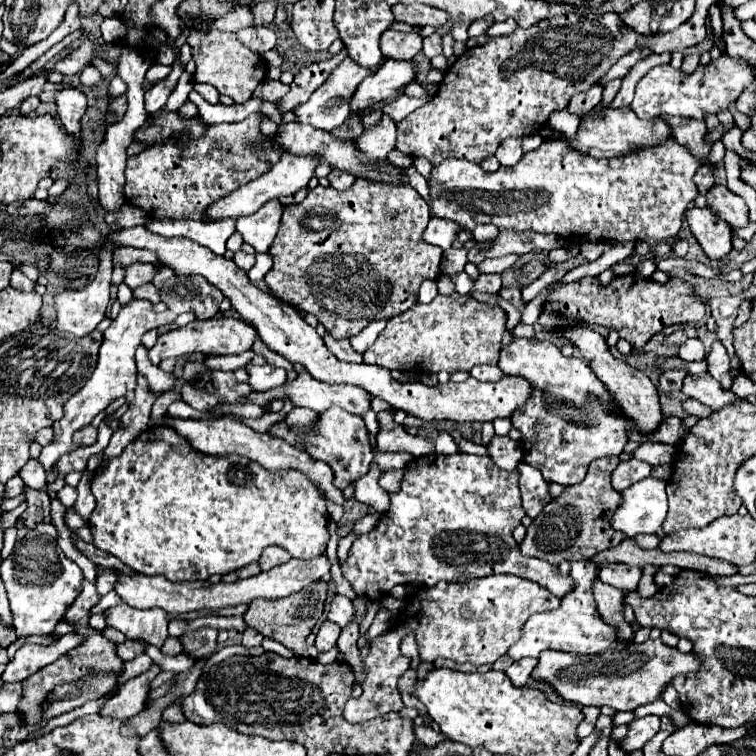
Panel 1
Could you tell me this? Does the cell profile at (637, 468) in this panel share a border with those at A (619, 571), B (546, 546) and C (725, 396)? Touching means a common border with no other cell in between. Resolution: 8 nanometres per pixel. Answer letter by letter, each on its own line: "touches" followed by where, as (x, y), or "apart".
A: apart
B: touches (611, 481)
C: apart

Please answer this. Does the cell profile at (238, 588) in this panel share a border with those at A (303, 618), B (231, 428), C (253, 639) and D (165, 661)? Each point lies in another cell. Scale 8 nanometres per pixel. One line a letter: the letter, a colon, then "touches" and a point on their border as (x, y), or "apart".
A: touches (286, 596)
B: apart
C: apart
D: apart

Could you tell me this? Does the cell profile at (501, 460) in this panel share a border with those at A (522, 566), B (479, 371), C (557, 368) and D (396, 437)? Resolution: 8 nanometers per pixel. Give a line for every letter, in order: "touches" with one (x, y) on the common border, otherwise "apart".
A: touches (500, 466)
B: apart
C: touches (523, 450)
D: apart

